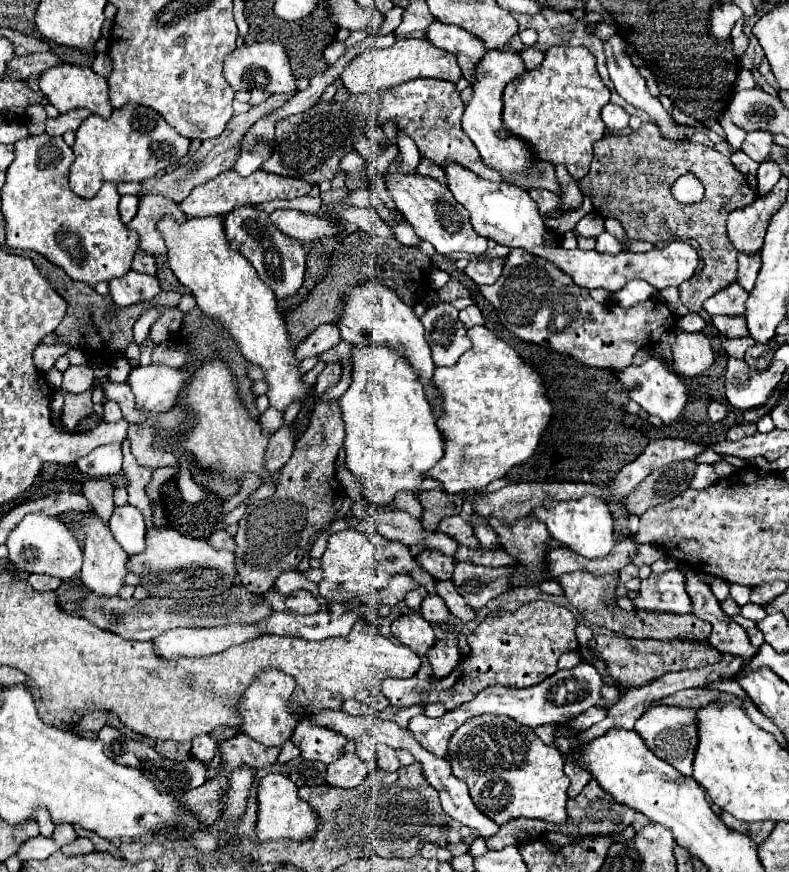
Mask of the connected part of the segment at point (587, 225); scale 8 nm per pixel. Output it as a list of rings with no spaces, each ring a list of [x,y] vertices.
[[[596,212],[586,214],[574,228],[576,236],[598,236],[600,232],[604,232],[604,218]]]

